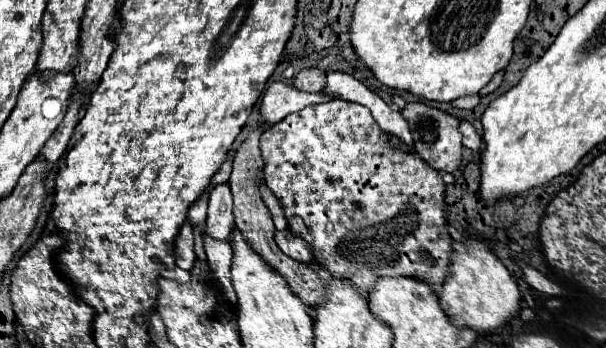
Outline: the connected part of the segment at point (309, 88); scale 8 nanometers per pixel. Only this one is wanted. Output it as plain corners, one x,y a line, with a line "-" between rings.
305,68
297,74
293,84
295,88
305,90
305,92
321,92
321,88
325,86
325,72
317,68

